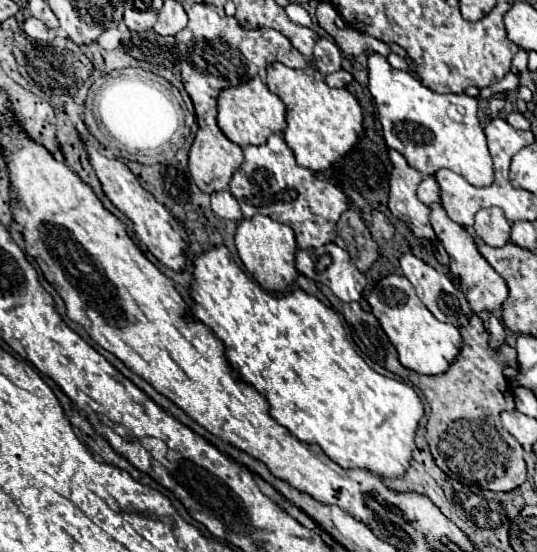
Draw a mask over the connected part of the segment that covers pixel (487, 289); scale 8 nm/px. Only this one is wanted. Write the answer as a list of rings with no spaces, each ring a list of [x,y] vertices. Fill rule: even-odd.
[[[435,203],[435,205],[431,205],[429,209],[431,209],[431,215],[429,215],[429,217],[431,217],[431,225],[433,225],[433,229],[435,229],[435,235],[437,235],[437,239],[443,243],[445,251],[447,251],[449,257],[451,257],[451,265],[449,265],[449,267],[451,267],[451,273],[455,273],[455,275],[459,277],[461,291],[465,293],[471,309],[473,309],[475,313],[481,313],[481,311],[491,311],[491,313],[495,313],[495,311],[501,311],[501,305],[503,305],[503,301],[505,301],[507,295],[509,295],[509,289],[507,289],[503,277],[501,277],[501,275],[485,261],[485,257],[477,251],[477,245],[475,245],[473,237],[471,237],[459,223],[451,221],[451,219],[447,217],[447,213],[443,213],[443,205]]]

